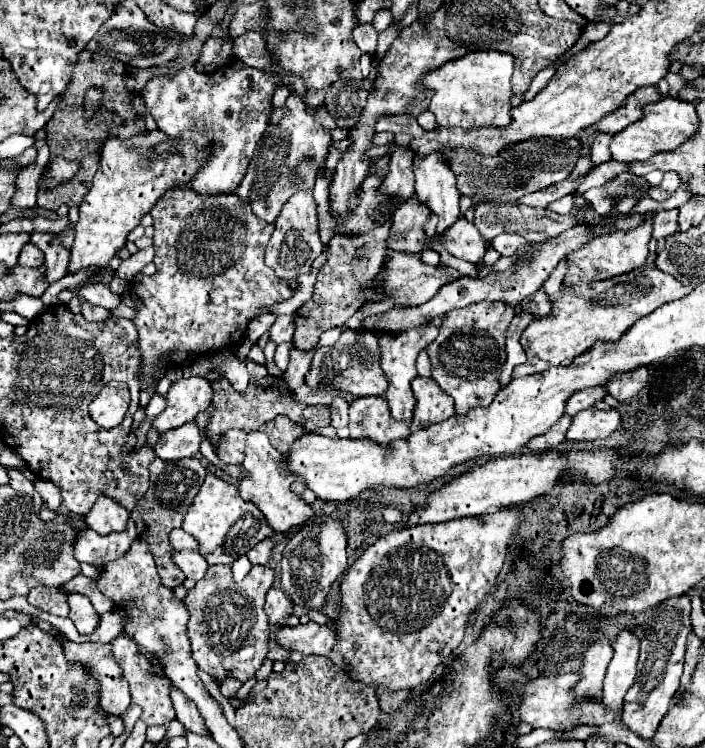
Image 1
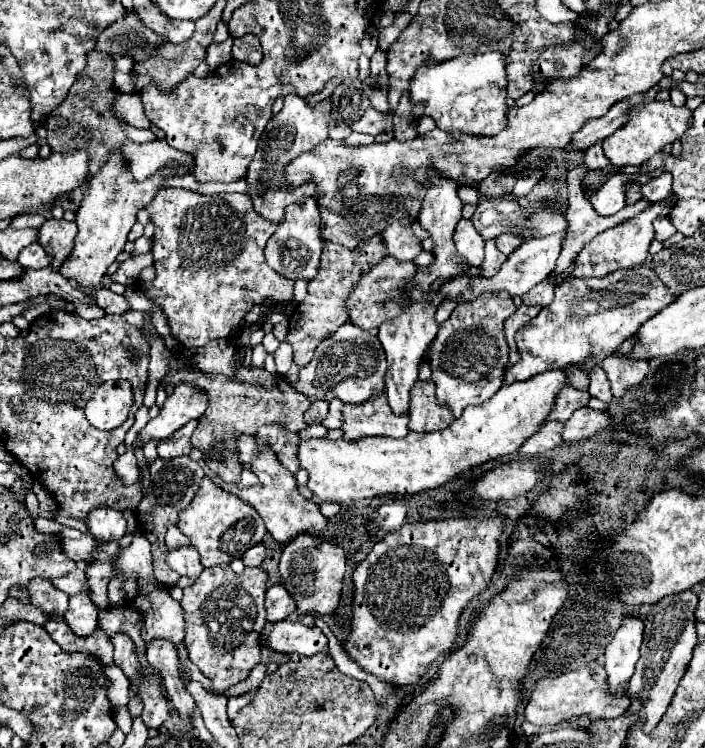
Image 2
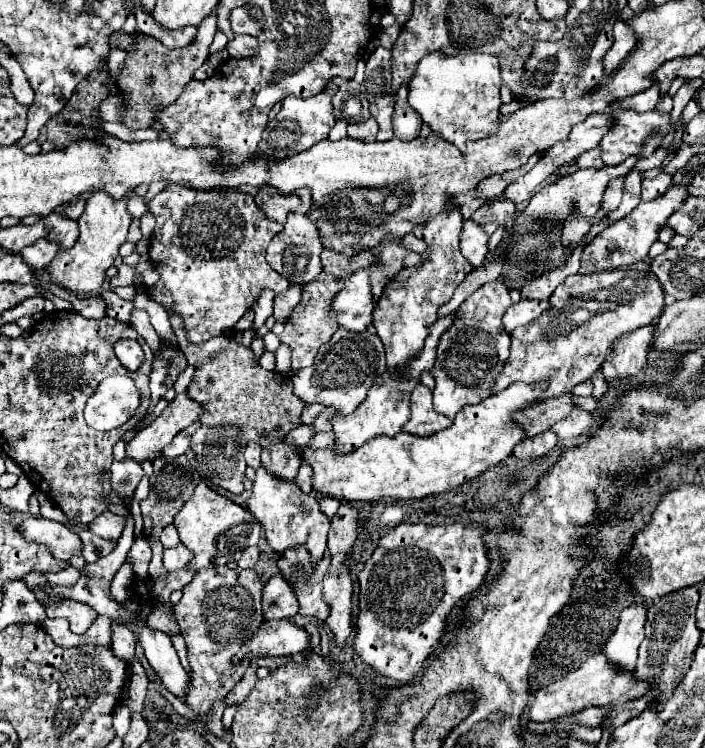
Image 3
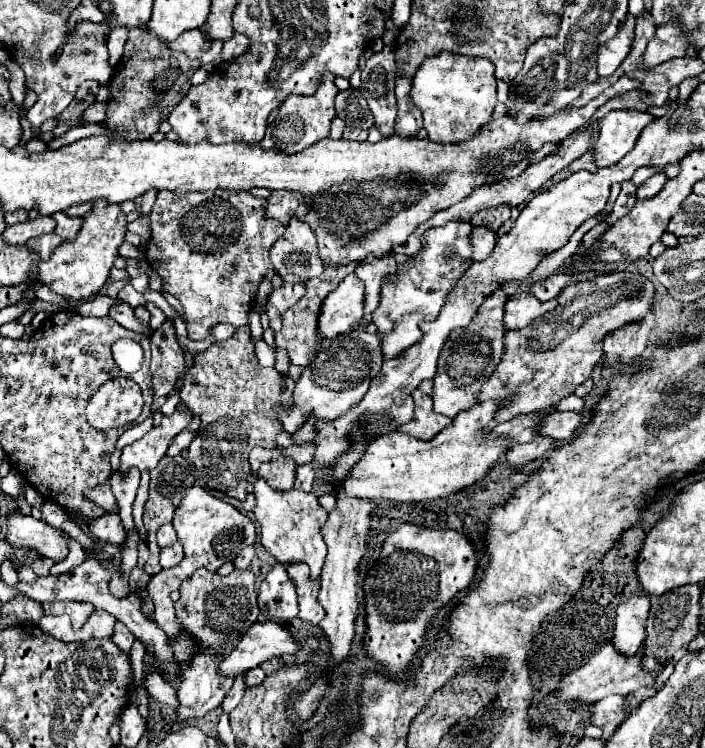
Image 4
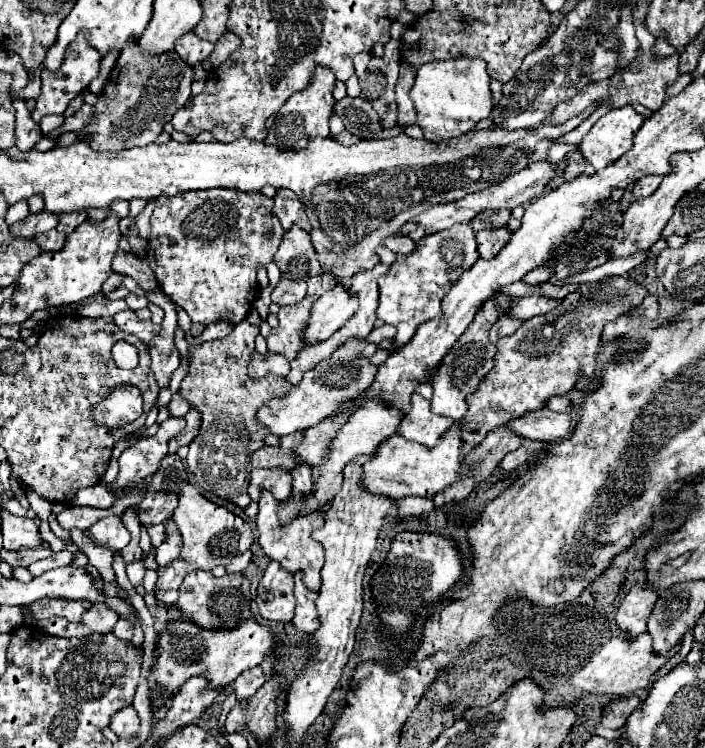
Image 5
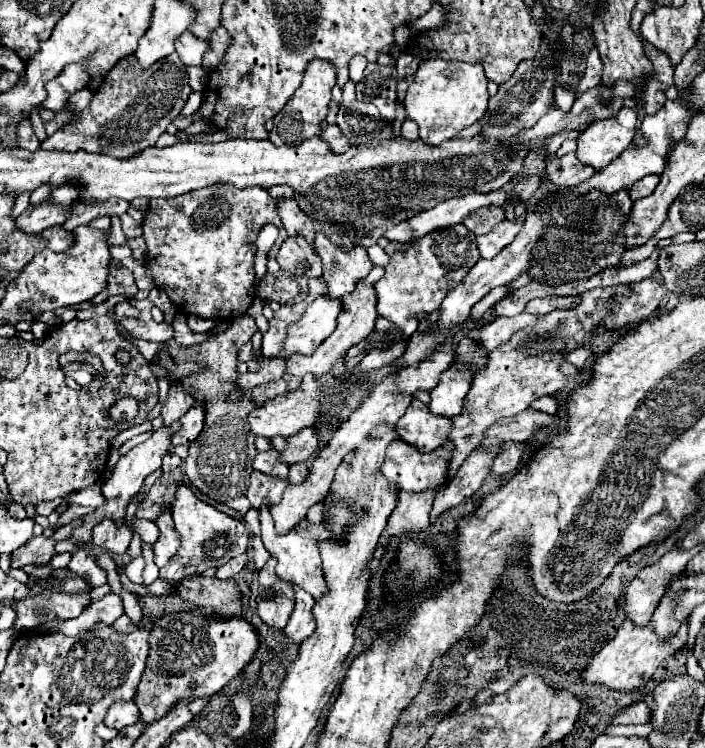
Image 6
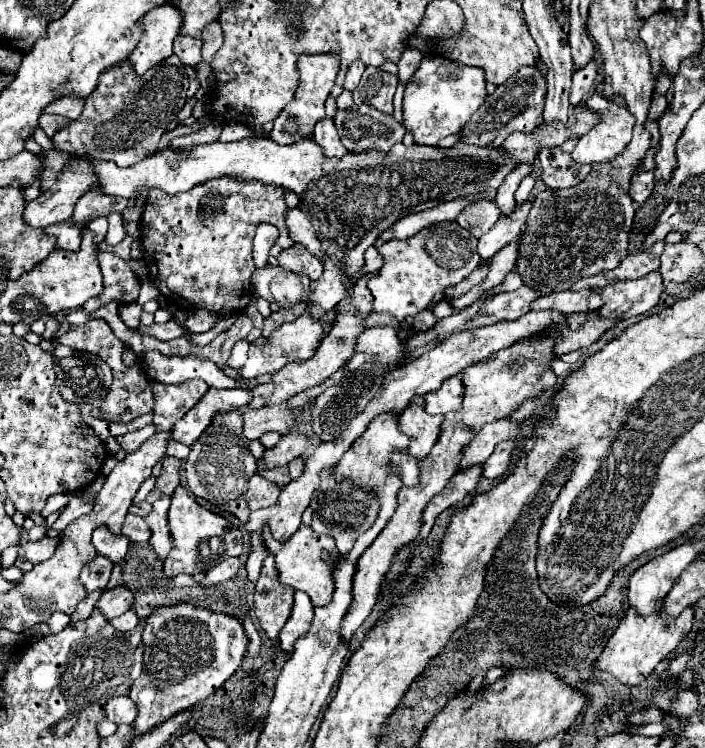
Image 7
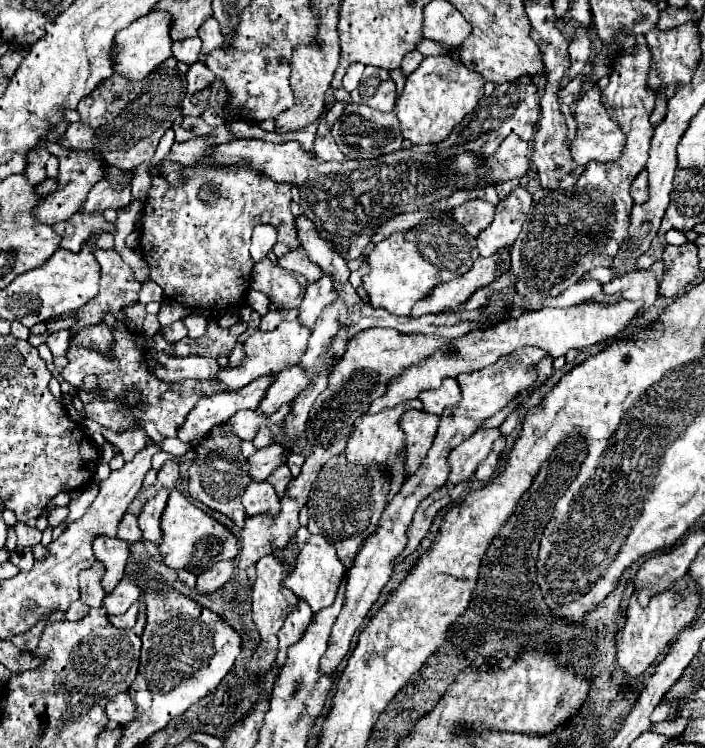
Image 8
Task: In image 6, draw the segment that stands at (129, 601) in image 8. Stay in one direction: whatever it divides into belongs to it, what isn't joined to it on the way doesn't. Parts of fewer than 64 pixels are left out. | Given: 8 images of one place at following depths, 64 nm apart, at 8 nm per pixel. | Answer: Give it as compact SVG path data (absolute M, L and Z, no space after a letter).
M110 592L104 598L100 598L98 602L92 602L90 606L86 606L78 618L66 620L60 626L60 632L64 632L66 636L78 636L80 632L88 632L96 622L112 626L112 622L116 618L120 618L122 614L124 614L124 606L122 606L120 596Z

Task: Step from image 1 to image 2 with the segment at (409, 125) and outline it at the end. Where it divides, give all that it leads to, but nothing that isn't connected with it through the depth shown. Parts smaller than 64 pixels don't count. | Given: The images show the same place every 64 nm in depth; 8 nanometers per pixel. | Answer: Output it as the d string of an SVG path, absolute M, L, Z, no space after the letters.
M368 110L356 124L350 126L354 132L362 132L362 134L380 134L382 130L386 128L392 128L392 116L384 116L384 114L378 114L376 110Z

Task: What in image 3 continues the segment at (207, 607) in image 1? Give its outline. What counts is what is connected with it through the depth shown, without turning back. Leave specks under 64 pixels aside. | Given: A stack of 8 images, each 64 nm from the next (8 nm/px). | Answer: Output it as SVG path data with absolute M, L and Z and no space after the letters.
M226 566L204 568L182 588L182 600L174 606L174 614L188 648L192 690L188 690L186 706L192 712L204 716L216 700L222 700L234 688L244 670L250 666L248 660L232 664L232 656L260 628L260 600L262 582L254 570L230 570Z

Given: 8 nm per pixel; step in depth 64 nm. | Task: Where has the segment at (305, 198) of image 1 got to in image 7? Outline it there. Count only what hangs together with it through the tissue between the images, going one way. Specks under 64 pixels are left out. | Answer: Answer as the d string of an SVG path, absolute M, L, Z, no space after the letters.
M294 244L292 248L282 250L278 264L294 274L306 274L310 280L318 280L322 276L322 262L312 256L302 244Z

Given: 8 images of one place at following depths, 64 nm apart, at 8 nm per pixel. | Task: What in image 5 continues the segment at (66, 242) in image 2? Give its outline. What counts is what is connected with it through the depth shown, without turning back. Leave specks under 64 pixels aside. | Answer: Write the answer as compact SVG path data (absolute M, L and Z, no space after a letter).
M84 210L80 212L66 212L64 216L60 216L60 224L56 226L58 232L64 232L64 234L70 234L76 230L78 224L82 224L84 220L88 220L88 214Z

